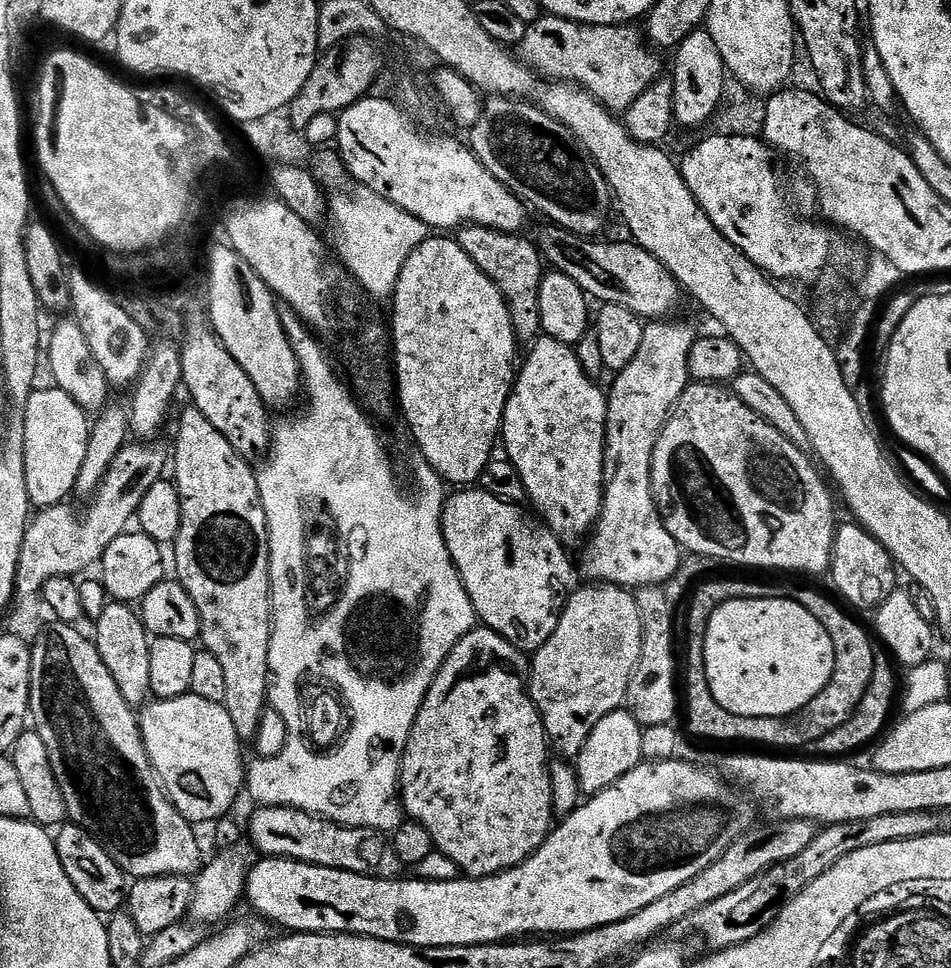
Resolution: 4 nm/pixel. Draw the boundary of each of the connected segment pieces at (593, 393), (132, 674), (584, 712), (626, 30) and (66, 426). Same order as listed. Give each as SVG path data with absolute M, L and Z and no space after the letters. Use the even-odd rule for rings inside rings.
M541 335L532 341L527 352L528 357L525 358L524 365L522 365L522 360L518 371L515 373L514 383L511 385L508 401L504 407L504 418L502 421L502 440L504 436L503 455L518 470L518 474L522 478L522 486L524 487L527 503L530 502L536 507L537 513L535 512L535 515L559 538L561 544L573 546L572 544L578 543L579 540L584 542L589 539L590 533L596 527L596 521L600 519L600 511L604 505L604 443L606 442L606 426L608 425L608 398L605 389L600 389L596 385L597 381L586 374L582 362L576 357L576 349L573 345L563 344L554 338Z
M108 602L102 610L102 616L94 621L96 636L94 643L102 662L106 662L106 670L110 670L110 678L118 682L118 690L122 690L122 698L126 698L133 710L143 709L149 699L150 686L150 633L144 627L139 611L128 602Z
M588 582L585 585L585 588L577 587L568 597L567 602L564 603L564 611L559 613L555 630L550 634L548 641L541 648L536 649L530 660L530 695L532 702L536 705L536 709L544 720L544 730L549 741L554 745L555 751L557 748L561 752L557 753L564 758L575 758L582 750L586 738L590 738L590 730L594 730L594 726L598 726L598 722L602 722L602 718L606 718L606 714L617 711L627 701L628 687L642 654L642 618L635 595L629 589L622 588L618 584Z
M547 14L541 15L537 24L529 24L526 38L522 38L522 42L518 46L519 59L527 67L540 74L545 72L553 81L571 82L583 88L613 114L627 112L629 106L634 102L634 98L638 98L638 94L642 94L642 90L646 90L654 81L661 79L660 60L655 54L657 55L646 43L641 29L639 32L636 26L579 24L573 20L563 20L561 16Z
M37 387L23 410L26 490L37 509L65 503L76 491L78 474L85 461L90 416L70 394L60 388ZM48 454L48 456L34 456Z

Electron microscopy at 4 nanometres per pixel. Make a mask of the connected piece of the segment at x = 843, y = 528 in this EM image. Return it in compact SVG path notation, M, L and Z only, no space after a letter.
M841 523L836 529L830 577L832 576L833 582L836 583L837 590L853 604L853 609L875 610L886 602L886 598L890 598L892 592L897 591L897 569L888 551L867 530L860 527L859 523L851 523Z

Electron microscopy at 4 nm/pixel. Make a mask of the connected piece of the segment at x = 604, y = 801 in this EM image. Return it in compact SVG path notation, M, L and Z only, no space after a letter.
M673 758L656 763L642 762L630 774L626 774L618 782L614 782L606 790L597 792L595 796L585 799L581 808L576 808L564 821L557 823L548 833L548 839L537 852L527 856L521 864L515 864L505 872L494 876L478 876L434 882L411 878L393 878L383 880L380 876L363 876L357 872L347 872L337 868L327 868L317 864L304 864L301 860L286 860L282 856L264 856L257 864L249 867L246 877L246 900L249 900L262 915L276 924L281 924L284 930L295 934L297 932L347 932L354 936L373 936L379 940L389 940L399 944L409 944L415 948L465 948L467 944L499 944L511 941L513 938L528 938L531 932L536 934L575 934L589 932L592 928L601 928L619 920L625 920L630 914L642 910L642 906L650 906L650 902L658 902L662 894L670 894L670 890L678 890L682 882L690 882L690 878L702 876L704 871L715 865L727 853L728 847L745 835L748 824L748 808L744 800L723 780L715 776L708 768L699 768L688 760Z

